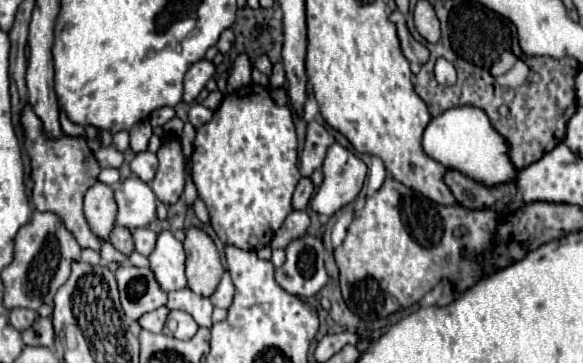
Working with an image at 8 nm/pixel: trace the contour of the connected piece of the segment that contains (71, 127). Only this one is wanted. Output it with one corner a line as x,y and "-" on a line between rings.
61,111
61,127
63,127
63,131
65,131
69,137
87,137
87,135
85,135
85,129
83,129
81,125
71,123
71,121
65,117
63,111

